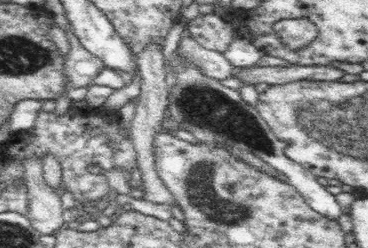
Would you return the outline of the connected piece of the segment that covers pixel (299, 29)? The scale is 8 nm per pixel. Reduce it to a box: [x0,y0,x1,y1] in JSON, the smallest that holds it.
[273,16,319,50]

